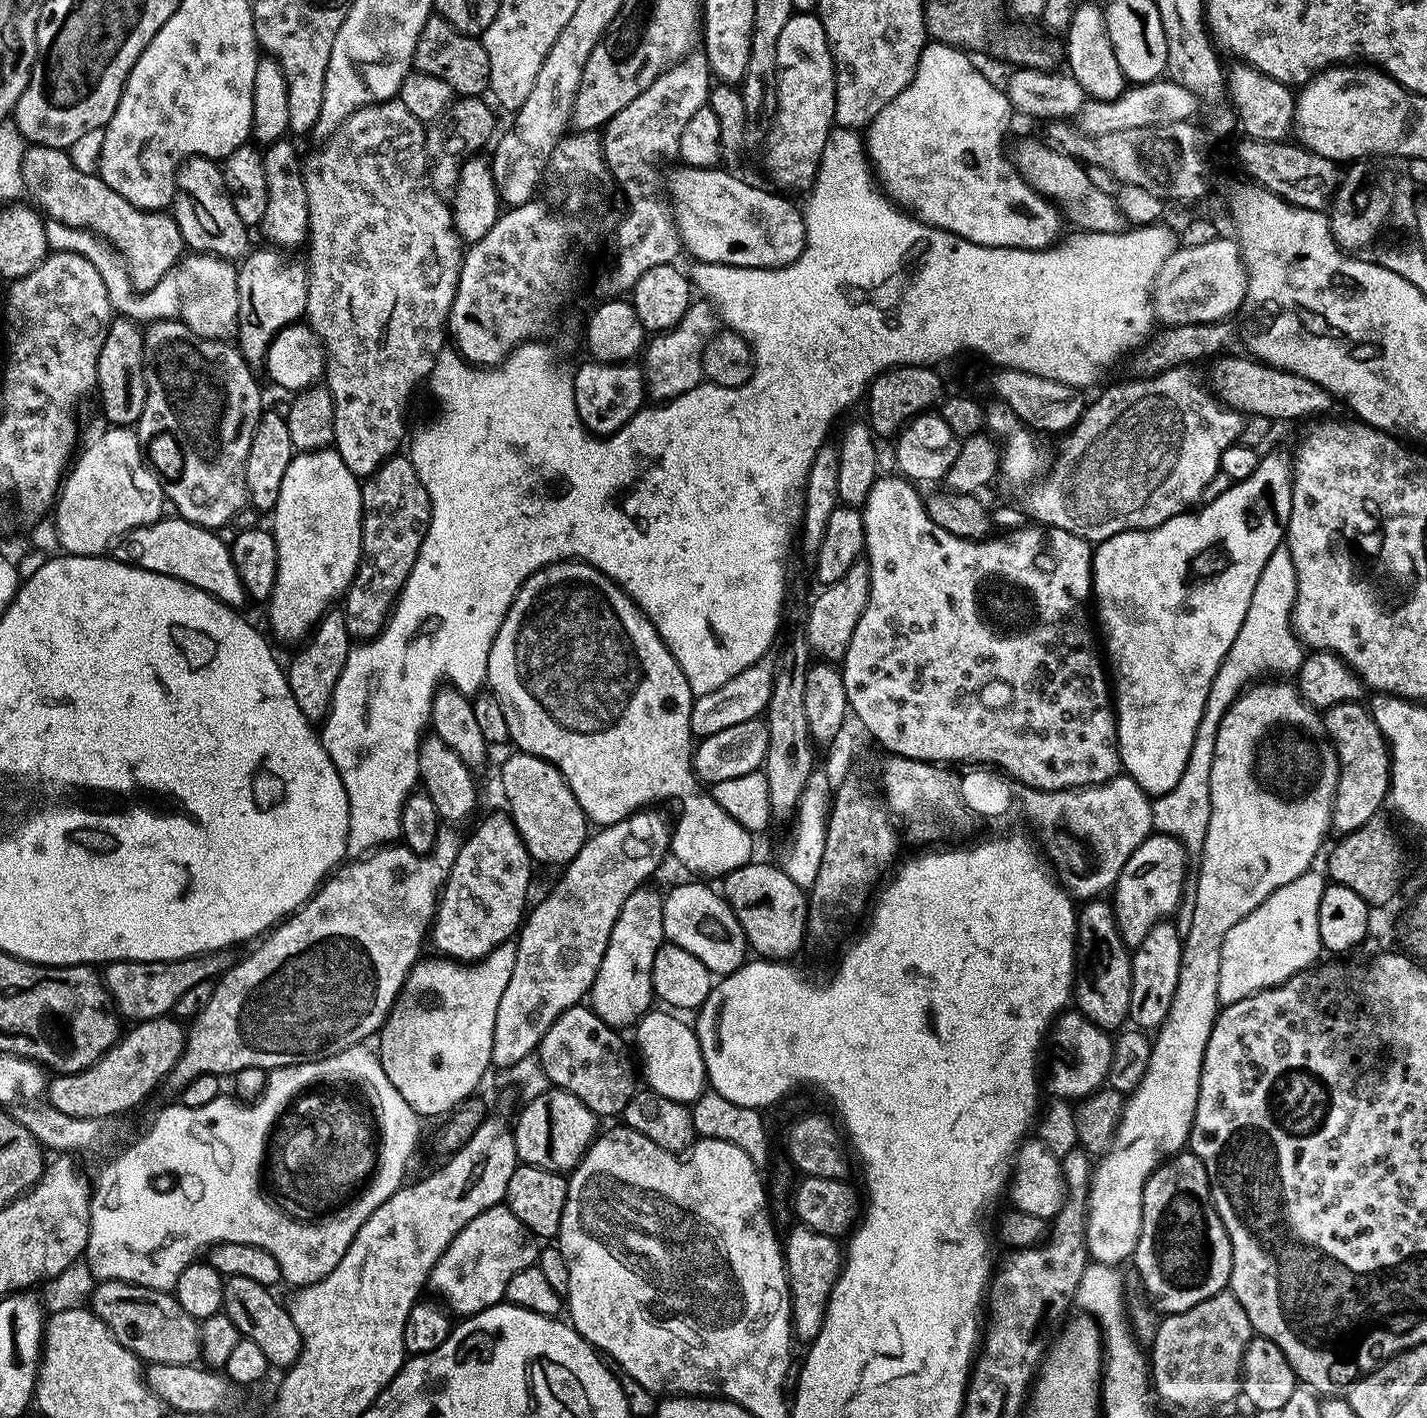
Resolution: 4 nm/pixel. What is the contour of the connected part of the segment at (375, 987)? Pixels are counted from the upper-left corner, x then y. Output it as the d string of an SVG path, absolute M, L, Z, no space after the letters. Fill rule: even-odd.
M444 838L439 839L435 848L426 855L414 853L404 844L392 844L373 851L368 858L358 860L348 866L343 865L335 871L328 880L316 890L316 895L303 905L299 910L287 917L279 926L271 929L270 935L263 941L257 952L233 963L232 967L215 981L212 988L212 997L201 1012L195 1013L192 1028L187 1029L184 1053L182 1058L174 1066L170 1077L170 1084L177 1090L183 1090L192 1080L206 1074L214 1074L221 1078L231 1077L247 1067L258 1067L265 1070L290 1066L291 1064L305 1064L311 1060L318 1060L321 1056L333 1056L346 1050L363 1045L367 1036L375 1037L385 1024L389 1012L403 993L404 983L408 974L417 961L421 959L420 947L426 944L426 933L436 914L436 905L443 891L444 883L448 880L449 870L454 866L460 853L461 841L458 839L446 842Z

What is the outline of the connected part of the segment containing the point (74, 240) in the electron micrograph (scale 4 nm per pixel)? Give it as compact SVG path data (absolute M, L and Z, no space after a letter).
M52 222L48 224L48 247L58 252L77 252L90 262L94 262L94 266L102 274L102 280L106 282L113 309L125 317L155 322L173 319L181 311L182 288L177 281L175 284L172 278L165 278L162 282L158 282L158 286L154 286L150 292L137 294L132 287L132 279L128 276L128 267L124 265L124 260L120 257L119 252L95 232L82 228L70 228L67 224Z

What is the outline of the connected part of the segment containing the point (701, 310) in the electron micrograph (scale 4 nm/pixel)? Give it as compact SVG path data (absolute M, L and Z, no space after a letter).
M700 298L688 307L686 314L675 326L660 330L647 341L642 353L644 382L653 401L667 402L683 392L697 388L705 379L704 352L718 331L718 312L707 299Z

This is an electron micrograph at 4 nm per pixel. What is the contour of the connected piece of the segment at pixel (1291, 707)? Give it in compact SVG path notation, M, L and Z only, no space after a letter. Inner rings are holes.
M1253 683L1247 691L1241 694L1228 708L1227 714L1222 718L1222 722L1220 723L1220 729L1216 731L1216 748L1214 758L1212 759L1210 782L1208 783L1210 786L1212 809L1210 810L1210 818L1208 819L1208 829L1204 835L1204 846L1202 849L1202 857L1204 856L1204 858L1202 860L1202 872L1198 880L1196 906L1192 910L1192 921L1188 924L1188 932L1186 928L1186 935L1183 937L1184 954L1182 956L1182 970L1178 978L1178 990L1174 994L1174 1002L1170 1006L1167 1018L1155 1033L1152 1054L1150 1056L1150 1066L1146 1070L1142 1082L1127 1097L1124 1113L1120 1119L1120 1126L1116 1131L1116 1140L1112 1144L1112 1149L1099 1157L1098 1163L1095 1165L1092 1173L1092 1186L1088 1189L1088 1255L1097 1264L1123 1265L1123 1260L1132 1251L1135 1253L1141 1247L1139 1244L1142 1244L1142 1233L1146 1223L1146 1217L1144 1217L1144 1187L1146 1189L1149 1187L1152 1173L1165 1160L1177 1155L1189 1143L1192 1135L1192 1123L1196 1118L1196 1107L1198 1106L1198 1096L1200 1094L1200 1079L1204 1070L1204 1055L1212 1037L1212 1031L1216 1026L1216 1019L1222 1009L1220 978L1222 969L1226 964L1222 956L1222 946L1224 945L1226 934L1235 924L1242 922L1242 918L1246 918L1246 914L1253 912L1263 900L1270 894L1274 894L1274 890L1286 886L1286 882L1294 882L1294 878L1298 878L1302 873L1309 871L1315 865L1312 863L1315 862L1316 855L1319 854L1320 847L1324 844L1324 835L1330 832L1332 828L1332 807L1336 802L1338 778L1340 777L1340 759L1336 753L1336 747L1332 745L1332 739L1328 736L1323 715L1304 700L1295 683L1264 683Z

